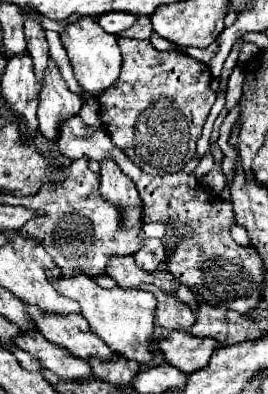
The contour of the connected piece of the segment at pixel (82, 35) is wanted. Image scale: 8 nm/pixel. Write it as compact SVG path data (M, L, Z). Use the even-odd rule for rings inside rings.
M83 17L77 23L71 23L61 33L63 45L67 49L67 55L73 63L73 73L79 85L93 97L99 97L105 89L109 89L121 73L121 51L117 47L117 37L105 33L97 21L91 17Z

